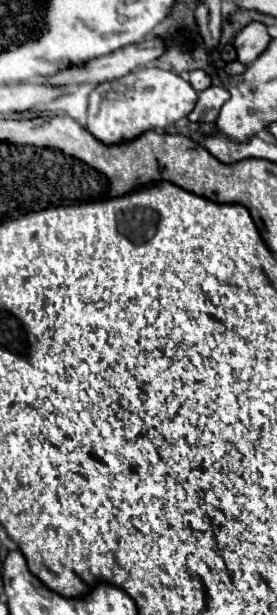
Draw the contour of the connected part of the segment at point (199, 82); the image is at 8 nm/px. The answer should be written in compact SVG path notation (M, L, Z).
M197 69L197 71L191 71L189 73L189 83L199 93L199 91L203 91L203 89L207 89L211 85L211 77L205 71L199 71Z

